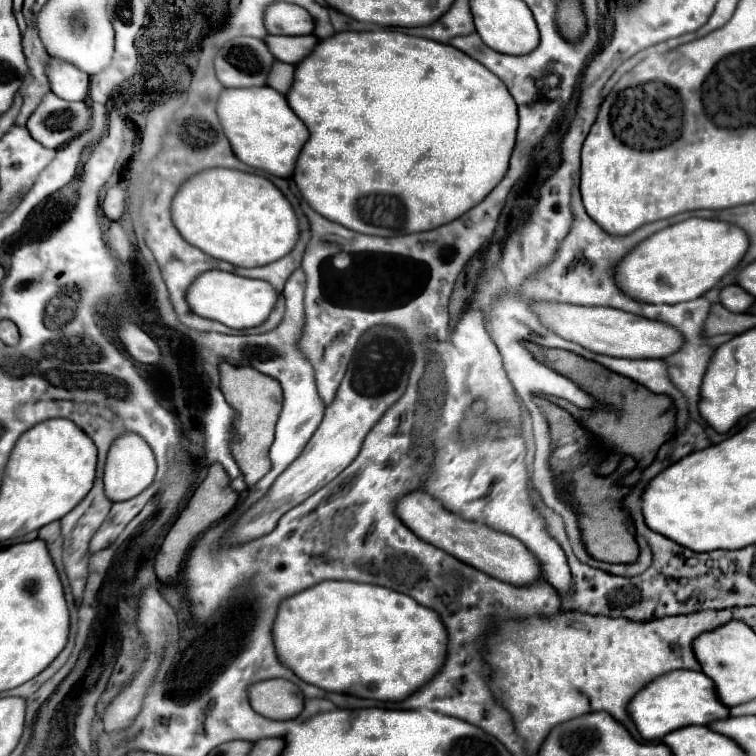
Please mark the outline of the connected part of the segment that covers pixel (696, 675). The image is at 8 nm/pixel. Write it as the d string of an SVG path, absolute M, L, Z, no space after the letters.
M685 669L653 679L631 699L627 711L645 741L661 741L667 733L677 731L681 727L709 725L717 719L729 717L729 707L725 707L715 693L715 683L701 671Z

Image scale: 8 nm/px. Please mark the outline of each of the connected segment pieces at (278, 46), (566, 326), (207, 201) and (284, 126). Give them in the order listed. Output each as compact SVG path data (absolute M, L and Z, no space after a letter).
M267 35L265 43L269 47L269 51L275 55L275 59L283 61L283 63L299 63L305 55L309 55L309 51L313 51L313 47L317 45L317 37L315 35L303 35L303 37L277 37L277 35Z
M533 303L533 311L539 319L561 335L567 341L575 341L585 349L611 357L627 357L627 359L667 359L669 355L681 349L681 333L667 323L645 319L621 309L611 307L581 307L567 303Z
M207 169L187 179L173 199L171 217L179 233L189 239L189 243L211 257L229 261L239 267L269 265L291 253L299 241L299 221L287 197L269 179L233 169Z
M273 87L223 89L217 101L217 115L233 153L243 163L285 179L293 175L293 163L297 163L305 139L309 139L309 131L305 131L305 123L293 115L293 109L285 103L285 95Z

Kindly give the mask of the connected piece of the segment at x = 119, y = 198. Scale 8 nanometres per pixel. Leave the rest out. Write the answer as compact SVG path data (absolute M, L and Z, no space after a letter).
M119 185L107 189L105 201L103 201L103 211L105 211L105 215L107 215L111 221L117 221L117 219L121 219L123 209L125 209L125 189L119 187Z

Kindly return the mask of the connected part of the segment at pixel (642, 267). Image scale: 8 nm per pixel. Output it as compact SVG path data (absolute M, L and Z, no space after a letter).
M685 219L677 225L657 231L639 243L615 269L617 285L637 301L645 303L681 303L711 291L727 273L731 273L745 251L749 237L733 223L717 219Z

